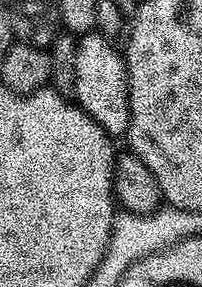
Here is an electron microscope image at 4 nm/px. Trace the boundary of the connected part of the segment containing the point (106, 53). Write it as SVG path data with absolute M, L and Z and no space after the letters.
M99 32L83 33L77 37L75 51L75 87L73 97L83 110L103 131L114 139L124 138L129 131L131 107L129 106L129 73L125 69L122 50L110 38Z

